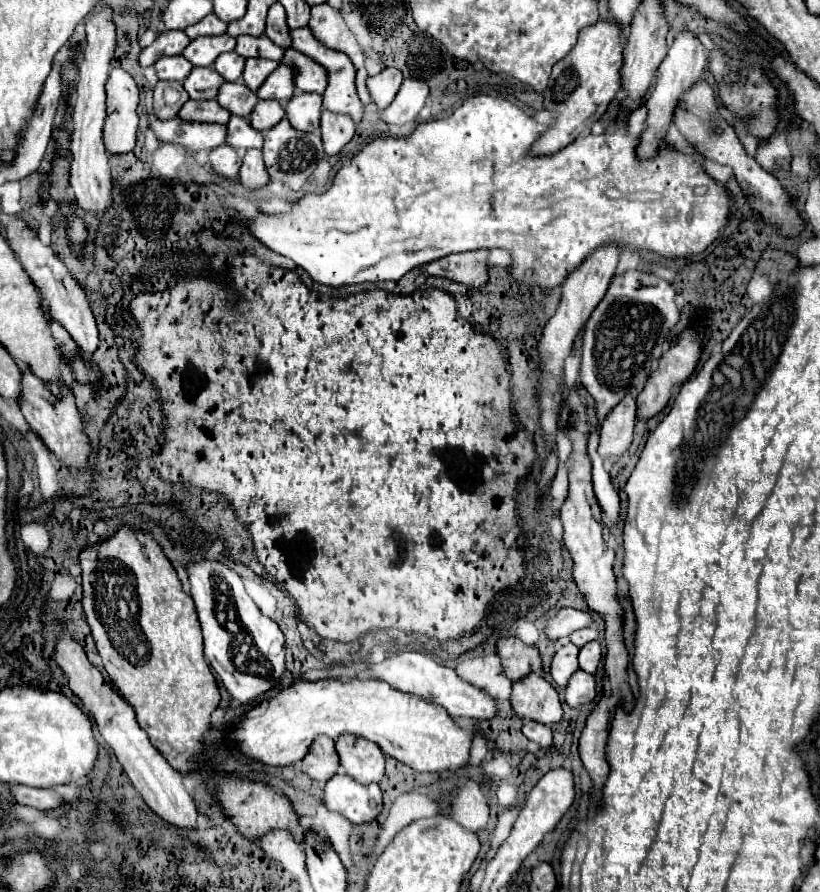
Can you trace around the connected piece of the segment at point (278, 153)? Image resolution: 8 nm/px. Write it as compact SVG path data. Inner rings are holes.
M287 119L279 121L273 129L265 131L265 143L263 143L263 149L261 151L263 151L265 171L269 173L271 181L281 181L289 189L293 189L293 191L299 191L301 187L305 187L305 183L309 181L309 177L315 171L317 163L325 155L319 133L303 133L303 131L297 131L297 129L293 129L289 125Z

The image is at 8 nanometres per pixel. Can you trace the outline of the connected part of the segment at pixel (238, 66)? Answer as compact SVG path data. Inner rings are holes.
M235 51L229 53L221 53L221 57L217 57L217 61L213 63L213 69L225 79L225 81L237 81L243 73L245 67L245 59L241 55L237 55Z

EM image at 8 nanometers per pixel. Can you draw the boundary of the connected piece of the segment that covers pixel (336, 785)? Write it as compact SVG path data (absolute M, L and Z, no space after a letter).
M339 773L325 783L325 807L347 817L353 823L371 823L383 807L379 785L361 785Z

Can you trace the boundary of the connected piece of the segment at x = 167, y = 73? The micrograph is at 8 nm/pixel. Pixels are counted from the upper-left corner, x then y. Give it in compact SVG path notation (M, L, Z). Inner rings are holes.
M175 55L175 57L163 57L155 63L155 71L157 77L187 77L191 73L193 65L183 57L183 55Z

